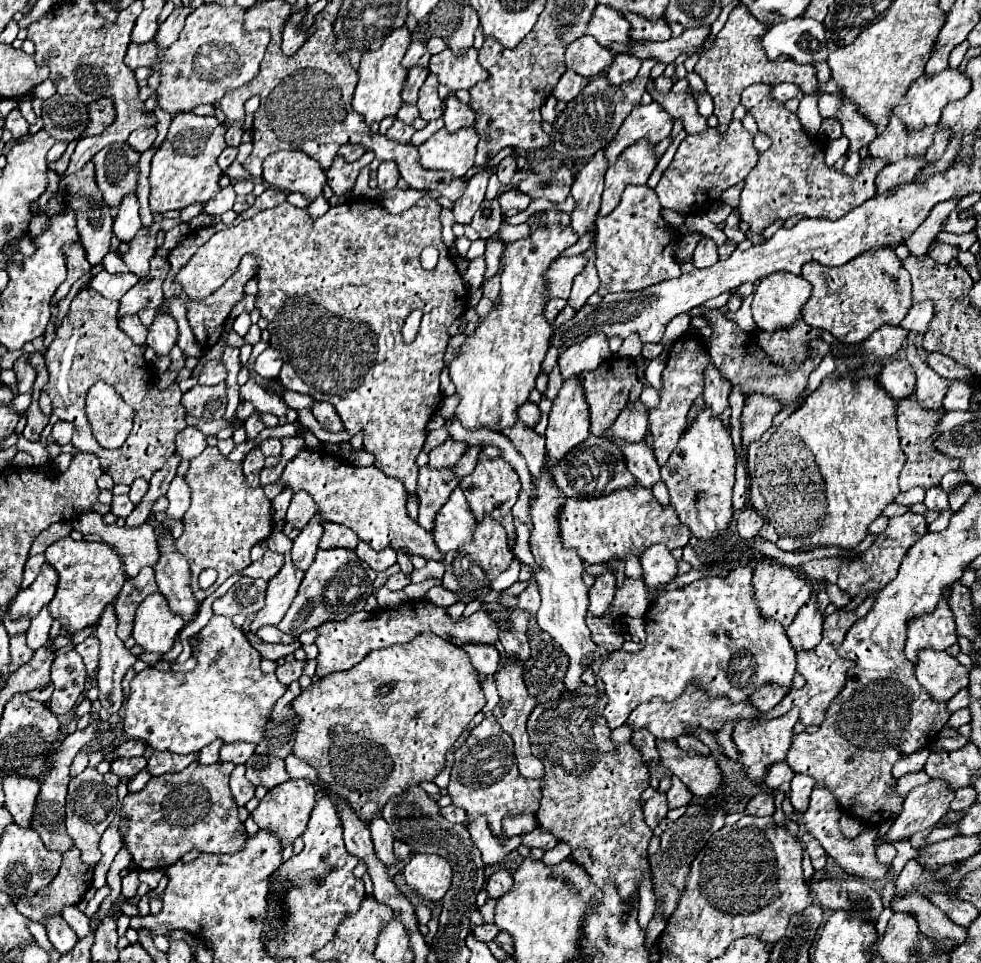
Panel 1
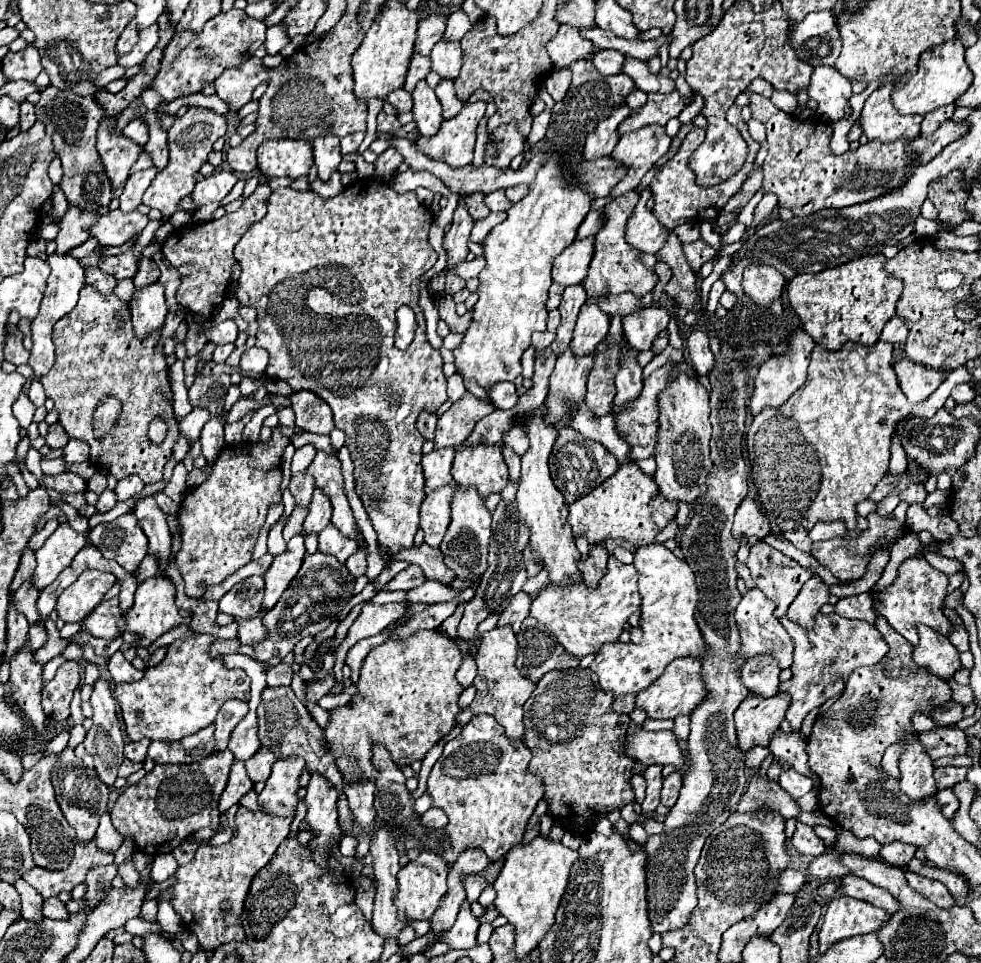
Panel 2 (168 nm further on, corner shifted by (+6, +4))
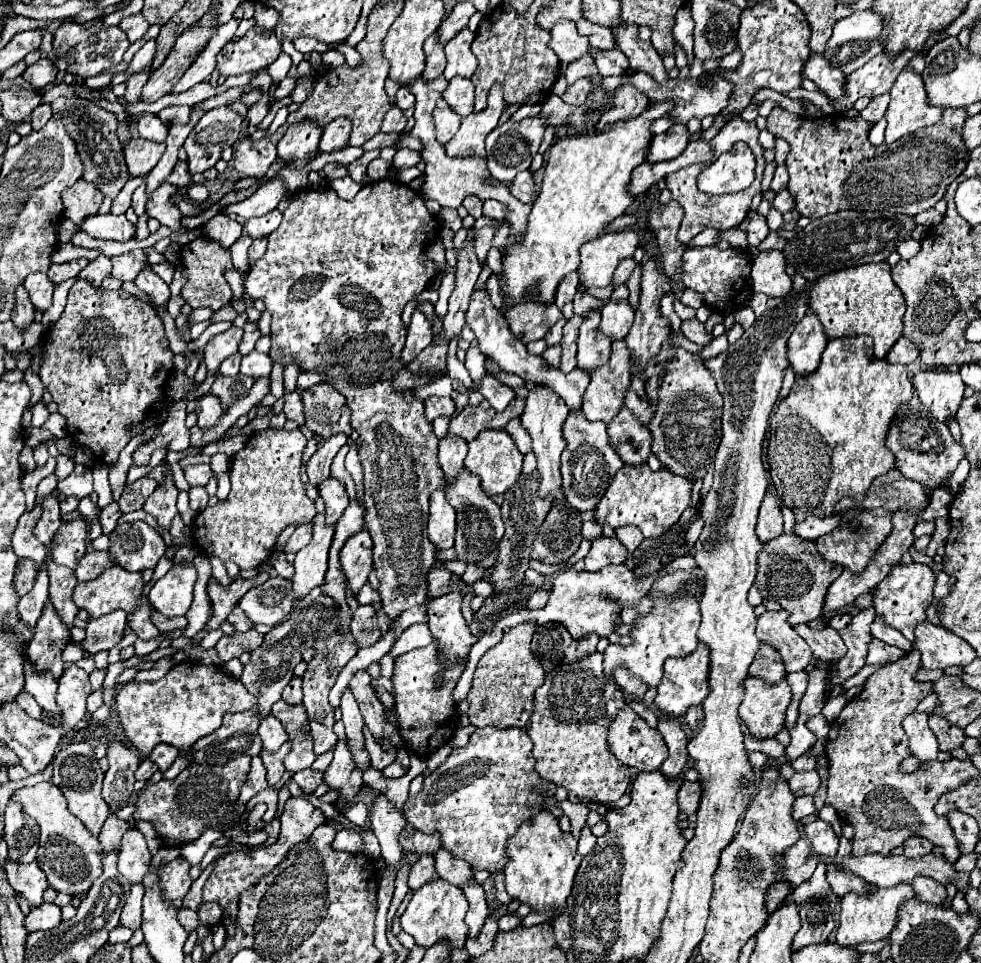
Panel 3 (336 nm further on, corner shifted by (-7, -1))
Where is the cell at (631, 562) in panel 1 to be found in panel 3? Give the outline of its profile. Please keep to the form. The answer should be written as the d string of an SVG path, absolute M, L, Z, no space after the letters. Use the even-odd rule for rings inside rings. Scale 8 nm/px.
M627 525L624 527L619 527L617 530L615 530L615 533L617 539L628 550L628 560L626 564L629 566L630 569L634 569L636 565L633 562L632 556L634 551L644 539L641 531L633 525Z

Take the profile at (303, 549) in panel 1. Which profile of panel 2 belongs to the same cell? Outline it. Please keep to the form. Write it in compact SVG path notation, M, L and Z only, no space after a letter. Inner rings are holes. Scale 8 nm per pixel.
M315 488L311 504L309 504L309 514L305 518L305 534L319 534L329 522L331 522L331 502L323 494L321 488Z

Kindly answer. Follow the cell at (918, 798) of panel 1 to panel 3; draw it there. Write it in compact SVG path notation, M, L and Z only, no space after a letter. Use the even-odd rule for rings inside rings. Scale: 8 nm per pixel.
M914 711L902 721L902 727L904 727L908 741L910 741L908 743L910 755L916 757L920 761L920 765L934 761L938 755L938 743L928 727L928 715Z

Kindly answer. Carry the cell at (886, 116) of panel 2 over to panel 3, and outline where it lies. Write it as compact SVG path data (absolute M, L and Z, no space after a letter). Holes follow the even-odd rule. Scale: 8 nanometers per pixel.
M906 67L890 89L890 103L886 109L886 135L884 143L890 145L896 139L910 135L918 129L936 125L942 119L942 109L928 105L922 77Z

